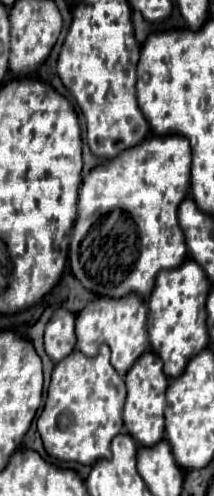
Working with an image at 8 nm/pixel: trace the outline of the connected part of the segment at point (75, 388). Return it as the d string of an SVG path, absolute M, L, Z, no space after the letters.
M108 345L100 347L98 357L86 357L80 351L70 353L66 359L62 359L52 373L52 381L48 387L48 397L44 411L38 419L38 433L44 441L44 449L50 457L60 461L76 461L82 465L94 465L98 459L110 457L110 441L114 435L118 435L124 427L122 423L122 407L126 401L126 387L124 379L116 373L116 369L110 365L110 349Z

